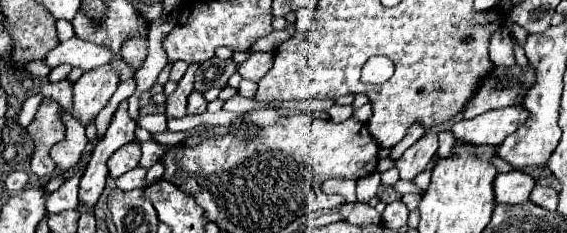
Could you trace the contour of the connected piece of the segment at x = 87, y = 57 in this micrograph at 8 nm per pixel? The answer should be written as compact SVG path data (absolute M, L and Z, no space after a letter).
M73 37L69 41L59 43L53 51L49 51L49 55L45 57L45 63L51 67L69 63L73 67L81 67L87 71L103 63L109 63L111 59L113 57L111 57L111 51L107 51L107 47L87 43L87 41L81 41L79 37Z

